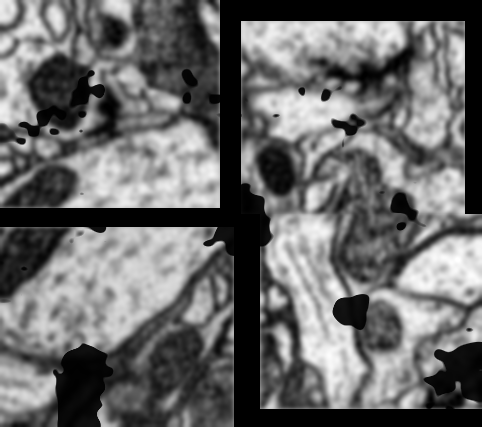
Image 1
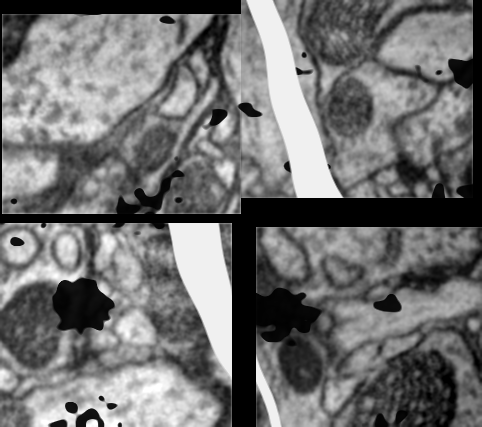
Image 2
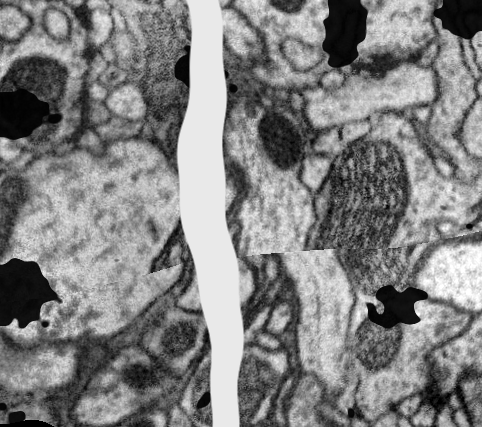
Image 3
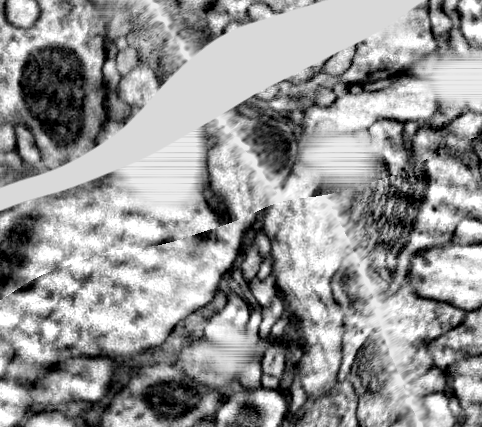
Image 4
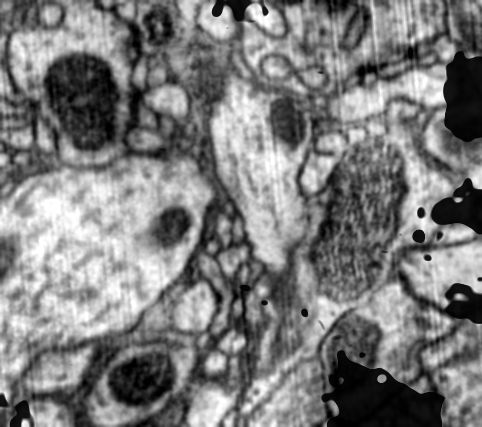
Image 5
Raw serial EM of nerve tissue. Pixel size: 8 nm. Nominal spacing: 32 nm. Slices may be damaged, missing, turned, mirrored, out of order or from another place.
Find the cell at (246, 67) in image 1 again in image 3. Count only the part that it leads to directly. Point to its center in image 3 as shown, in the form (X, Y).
(246, 44)

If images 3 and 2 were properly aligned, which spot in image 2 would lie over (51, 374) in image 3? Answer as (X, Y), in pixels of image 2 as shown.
(39, 180)

